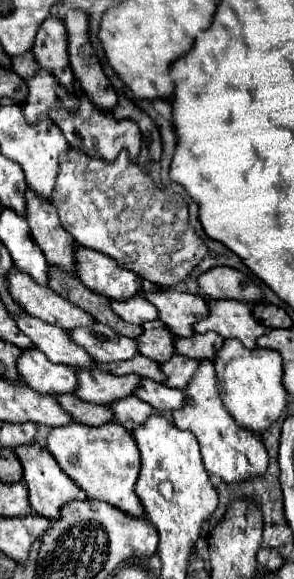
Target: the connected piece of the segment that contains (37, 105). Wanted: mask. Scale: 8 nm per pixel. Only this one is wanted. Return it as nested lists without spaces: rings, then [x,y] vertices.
[[[37,70],[37,74],[29,80],[29,96],[23,104],[23,114],[27,122],[35,124],[37,118],[49,116],[53,108],[67,108],[75,112],[79,108],[79,96],[63,90],[59,82],[51,76],[49,70]]]

